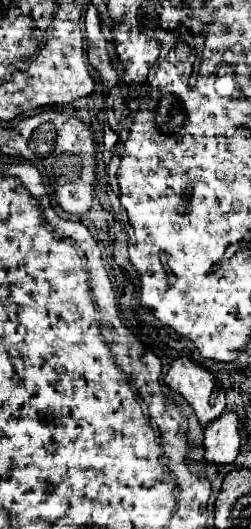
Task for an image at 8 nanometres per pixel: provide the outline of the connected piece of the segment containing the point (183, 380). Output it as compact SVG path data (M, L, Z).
M174 360L168 374L164 376L164 382L194 408L194 414L200 420L202 428L222 416L226 408L226 396L222 388L214 384L212 372L202 368L194 360Z

